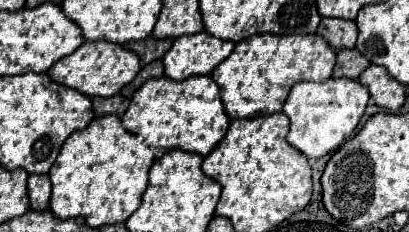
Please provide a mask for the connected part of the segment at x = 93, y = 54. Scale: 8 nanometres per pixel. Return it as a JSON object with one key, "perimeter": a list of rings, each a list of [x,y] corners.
{"perimeter":[[[83,42],[73,54],[59,60],[47,74],[53,82],[73,88],[89,98],[111,98],[137,76],[139,68],[137,54],[125,50],[123,46],[113,46],[113,42]]]}

